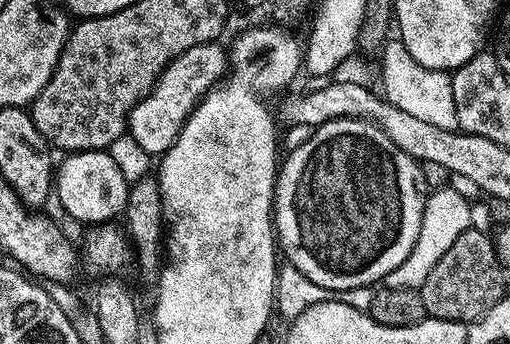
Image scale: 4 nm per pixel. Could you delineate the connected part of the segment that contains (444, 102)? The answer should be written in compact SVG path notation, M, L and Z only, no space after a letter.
M390 39L381 46L382 61L380 60L380 89L386 100L392 102L396 107L400 107L400 111L408 111L408 115L413 115L416 119L421 119L427 123L432 123L435 127L444 127L445 129L458 129L458 120L456 119L456 99L452 99L452 83L450 82L451 74L445 69L429 69L420 63L416 63L416 59L412 59L412 55L408 55L408 47L400 39Z

